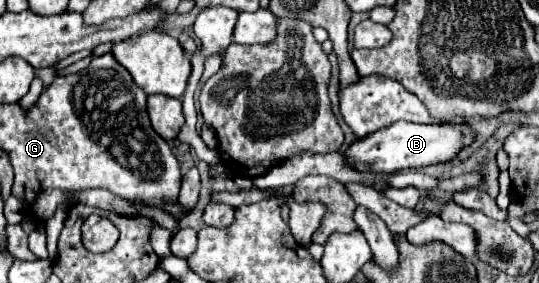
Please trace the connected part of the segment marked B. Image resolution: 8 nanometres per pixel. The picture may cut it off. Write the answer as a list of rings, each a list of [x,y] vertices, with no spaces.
[[[397,122],[379,132],[369,134],[353,142],[345,156],[351,166],[363,170],[367,166],[371,172],[391,174],[395,170],[407,168],[427,168],[433,164],[451,162],[463,148],[471,146],[477,140],[477,132],[467,124],[413,124],[413,122]]]

